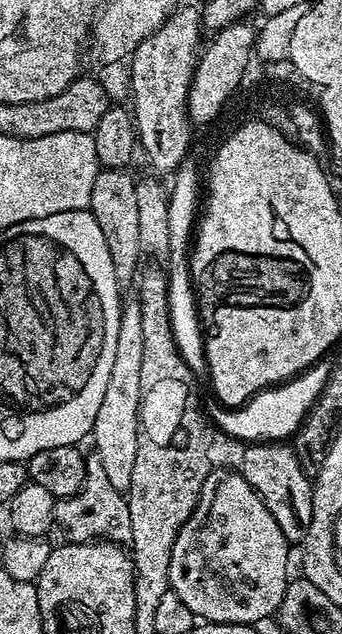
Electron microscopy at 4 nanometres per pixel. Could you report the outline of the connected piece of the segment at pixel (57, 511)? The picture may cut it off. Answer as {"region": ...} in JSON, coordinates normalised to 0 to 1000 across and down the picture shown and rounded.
{"region":[[[281,718],[254,719],[251,754],[234,774],[208,784],[184,784],[158,792],[158,828],[173,834],[196,855],[219,853],[327,853],[339,860],[377,861],[386,850],[386,812],[380,792],[327,760],[304,743],[301,732]]]}

